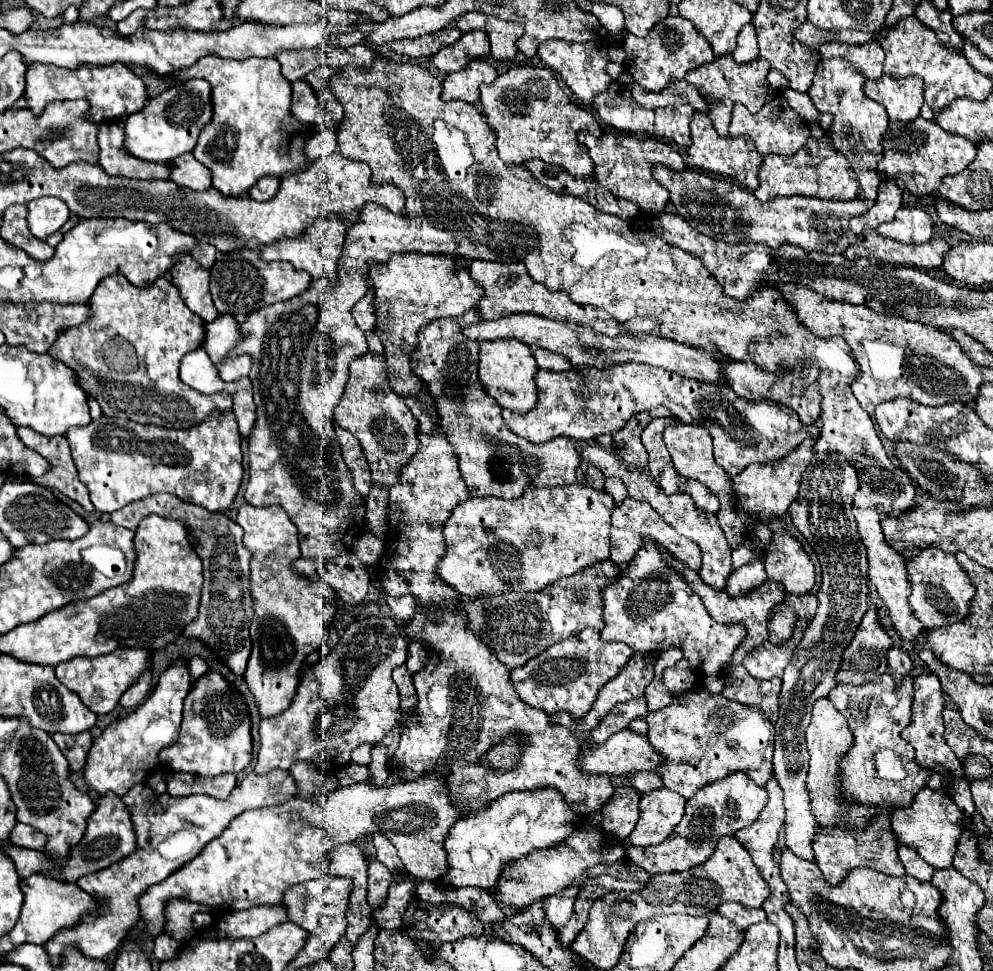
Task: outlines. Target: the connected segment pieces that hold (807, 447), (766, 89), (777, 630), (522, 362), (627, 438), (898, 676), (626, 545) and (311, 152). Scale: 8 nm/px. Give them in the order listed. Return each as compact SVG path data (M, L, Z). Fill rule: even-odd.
M808 438L804 440L798 448L794 448L788 456L784 456L782 460L770 462L770 464L750 464L746 466L732 482L734 482L734 492L738 496L740 506L744 508L744 512L748 512L750 516L756 516L756 520L764 522L766 520L774 520L786 514L786 510L790 508L790 504L796 500L796 492L800 486L800 478L802 472L806 470L806 466L810 464L812 458L812 450L814 450L816 438Z
M722 54L716 56L714 62L710 62L708 66L700 66L692 72L688 72L686 80L696 86L700 90L700 94L708 100L708 116L714 122L714 128L720 132L720 136L728 134L728 126L730 126L730 116L732 116L732 106L734 102L744 104L750 112L758 112L766 102L776 98L776 90L768 84L766 76L770 72L770 64L762 58L750 60L748 64L738 64L732 54Z
M780 606L776 608L778 612L774 612L774 616L770 618L768 622L768 632L770 632L770 642L772 644L784 644L790 640L792 632L794 632L794 626L796 626L796 620L798 620L798 614L788 608L788 606Z
M492 340L480 342L480 356L478 356L478 380L482 388L502 406L512 412L526 414L536 406L538 390L534 384L534 374L538 372L538 364L534 360L532 348L520 340Z
M659 406L653 411L642 412L640 416L634 416L638 418L638 422L630 420L626 428L622 428L620 432L614 432L614 448L618 450L614 452L616 458L628 464L628 468L646 468L648 454L640 442L640 434L655 418L668 418L668 416L670 416L668 408Z
M894 646L894 648L888 652L888 668L892 670L894 680L896 680L898 684L902 682L902 678L904 678L908 672L912 672L912 660L910 660L910 656L906 654L904 648Z
M610 528L610 560L618 566L628 564L638 548L644 544L640 534L634 534L630 530L620 530L620 528Z
M318 128L312 134L312 138L306 142L306 146L308 146L308 160L310 162L316 162L324 156L330 156L336 150L336 132Z

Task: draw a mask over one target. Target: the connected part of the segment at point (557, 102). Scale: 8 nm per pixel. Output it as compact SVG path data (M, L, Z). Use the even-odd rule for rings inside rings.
M522 62L514 68L508 68L502 72L494 84L480 88L480 102L484 106L484 116L488 118L488 124L498 134L498 154L506 164L524 164L528 160L542 160L548 164L564 166L574 176L592 176L592 158L580 148L576 134L580 130L590 132L592 136L600 136L602 128L592 112L578 106L572 98L568 98L562 90L562 86L556 80L556 74L550 68L534 66L530 62Z

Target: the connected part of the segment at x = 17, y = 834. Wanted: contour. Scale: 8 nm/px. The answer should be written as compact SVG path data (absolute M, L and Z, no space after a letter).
M16 824L10 832L10 842L20 848L30 848L30 850L42 850L44 848L46 836L36 832L34 828L28 828L26 824Z

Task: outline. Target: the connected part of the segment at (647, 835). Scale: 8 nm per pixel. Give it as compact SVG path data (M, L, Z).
M664 786L660 790L642 794L640 820L632 830L628 842L632 846L652 846L660 844L660 840L666 840L682 820L684 804L686 800L680 794Z

